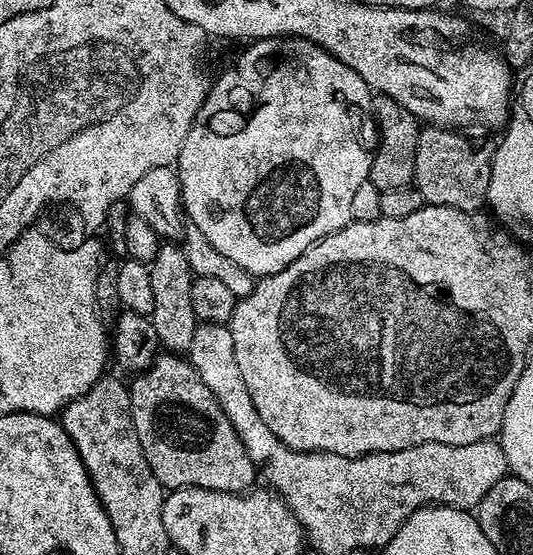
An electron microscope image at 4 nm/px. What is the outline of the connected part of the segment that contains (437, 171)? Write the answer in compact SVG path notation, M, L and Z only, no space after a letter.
M438 125L421 128L418 135L418 151L414 155L414 186L424 196L427 204L454 207L458 211L467 213L481 212L488 203L491 170L492 153L484 150L480 145L475 145L463 132L452 127Z

